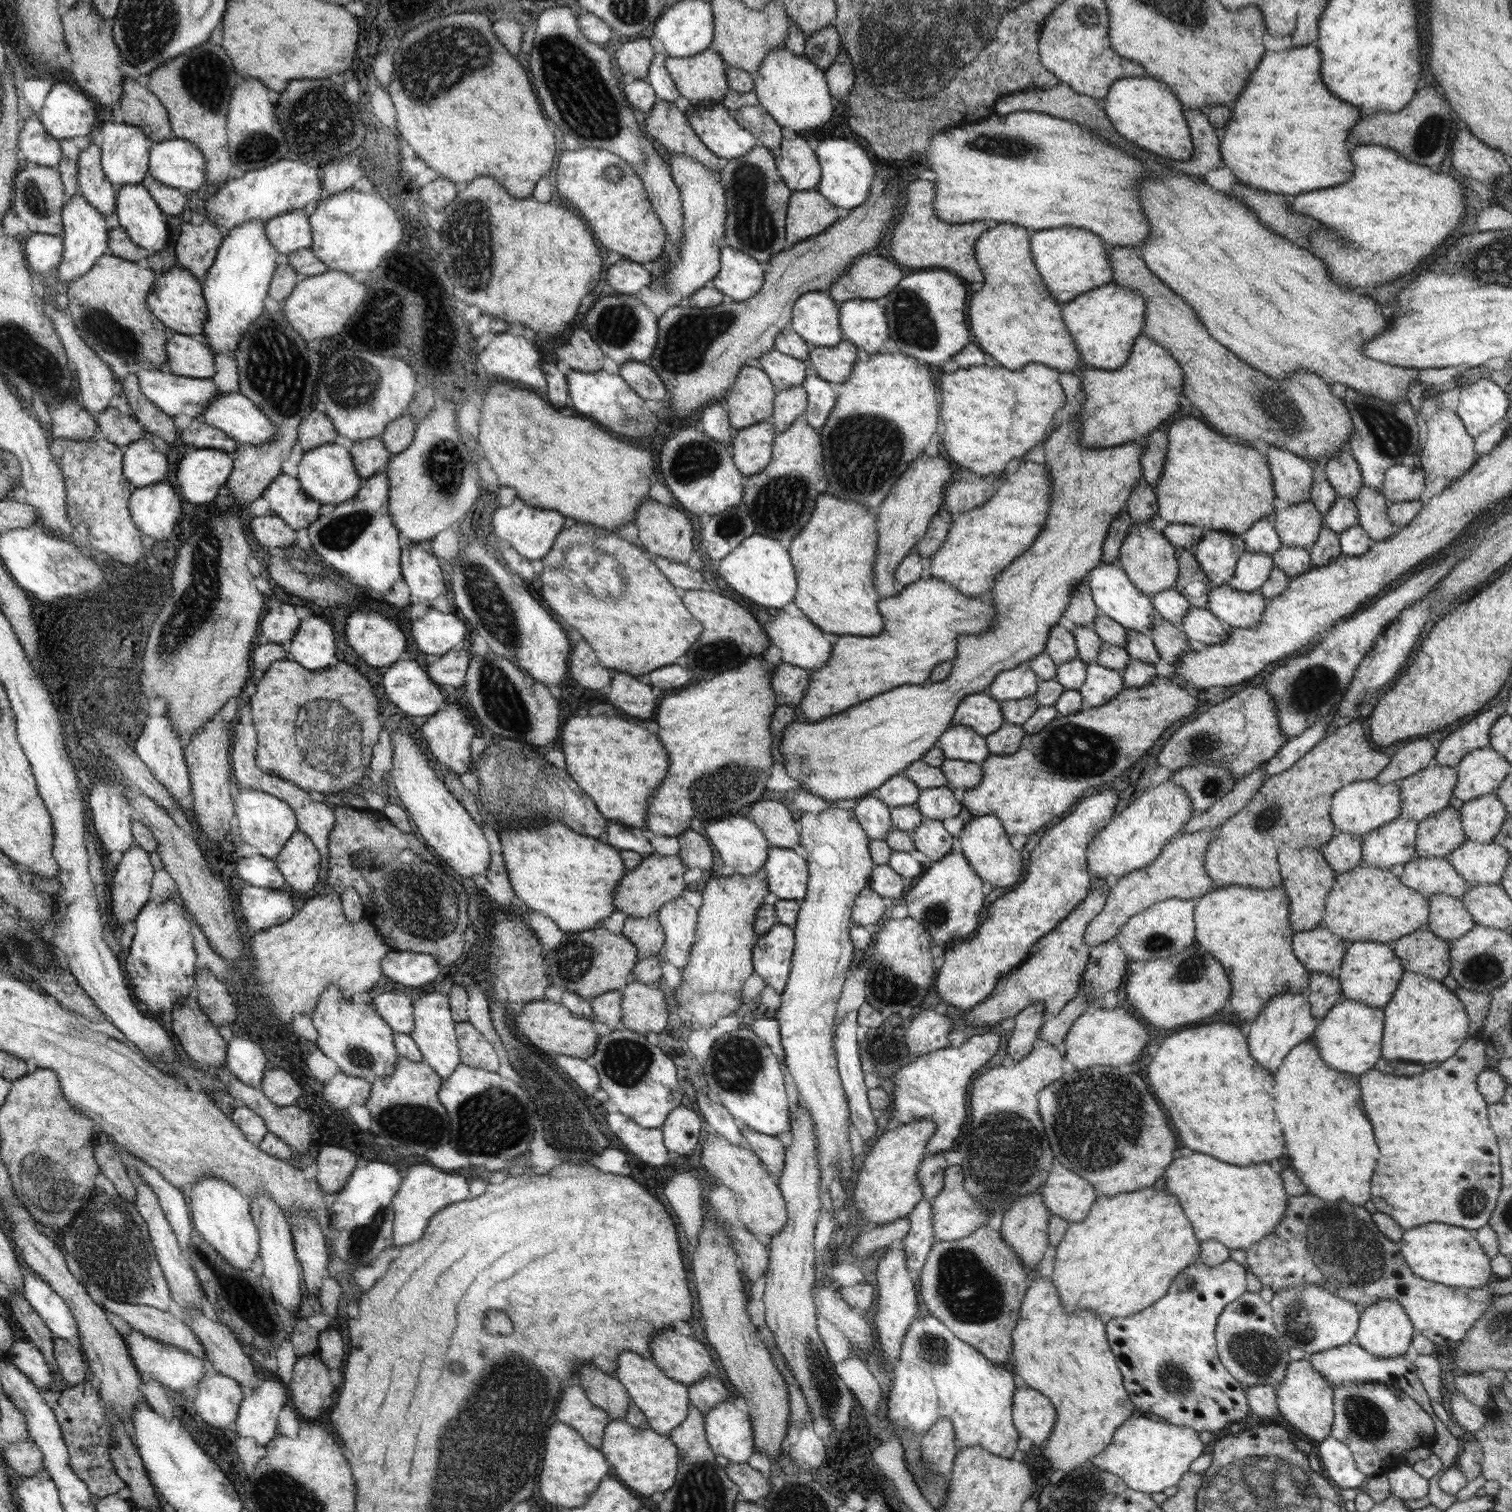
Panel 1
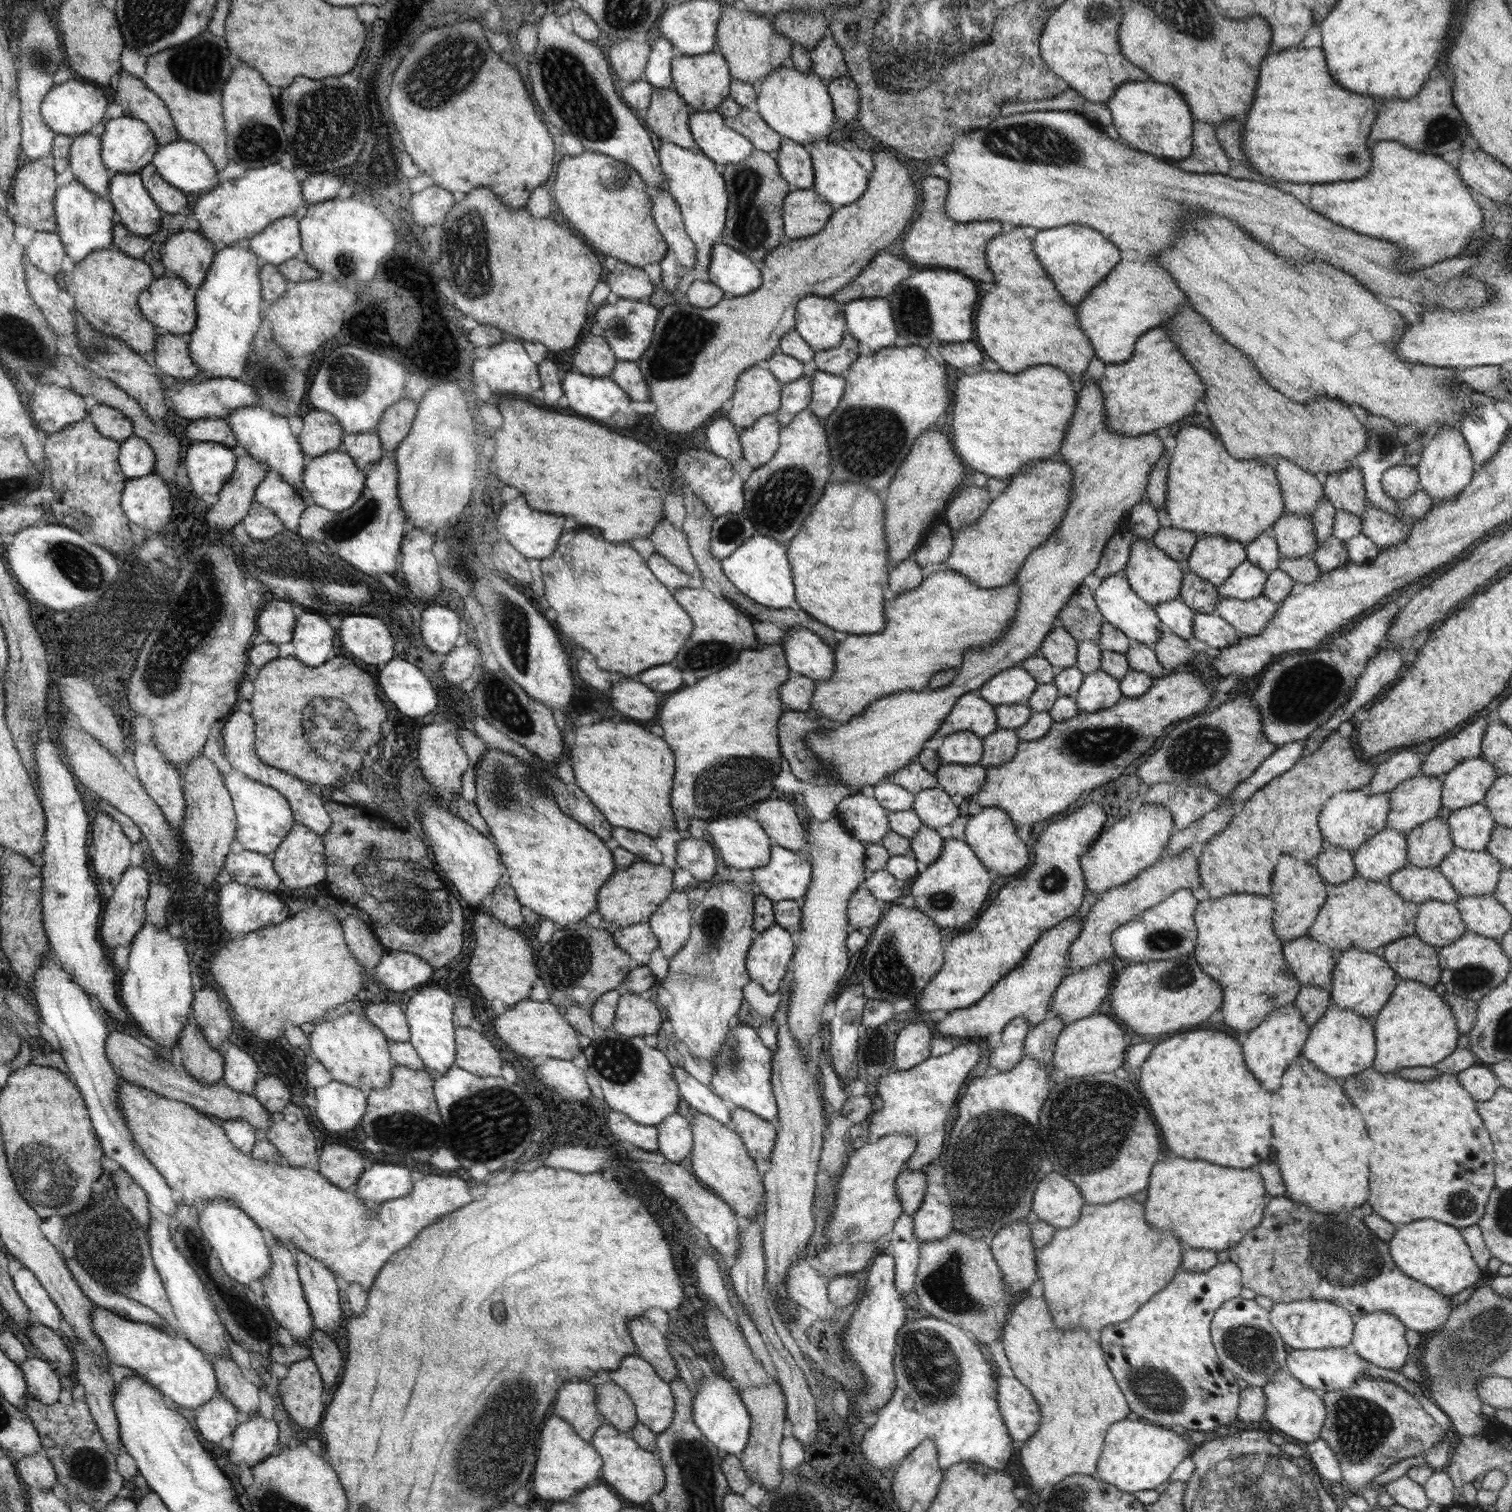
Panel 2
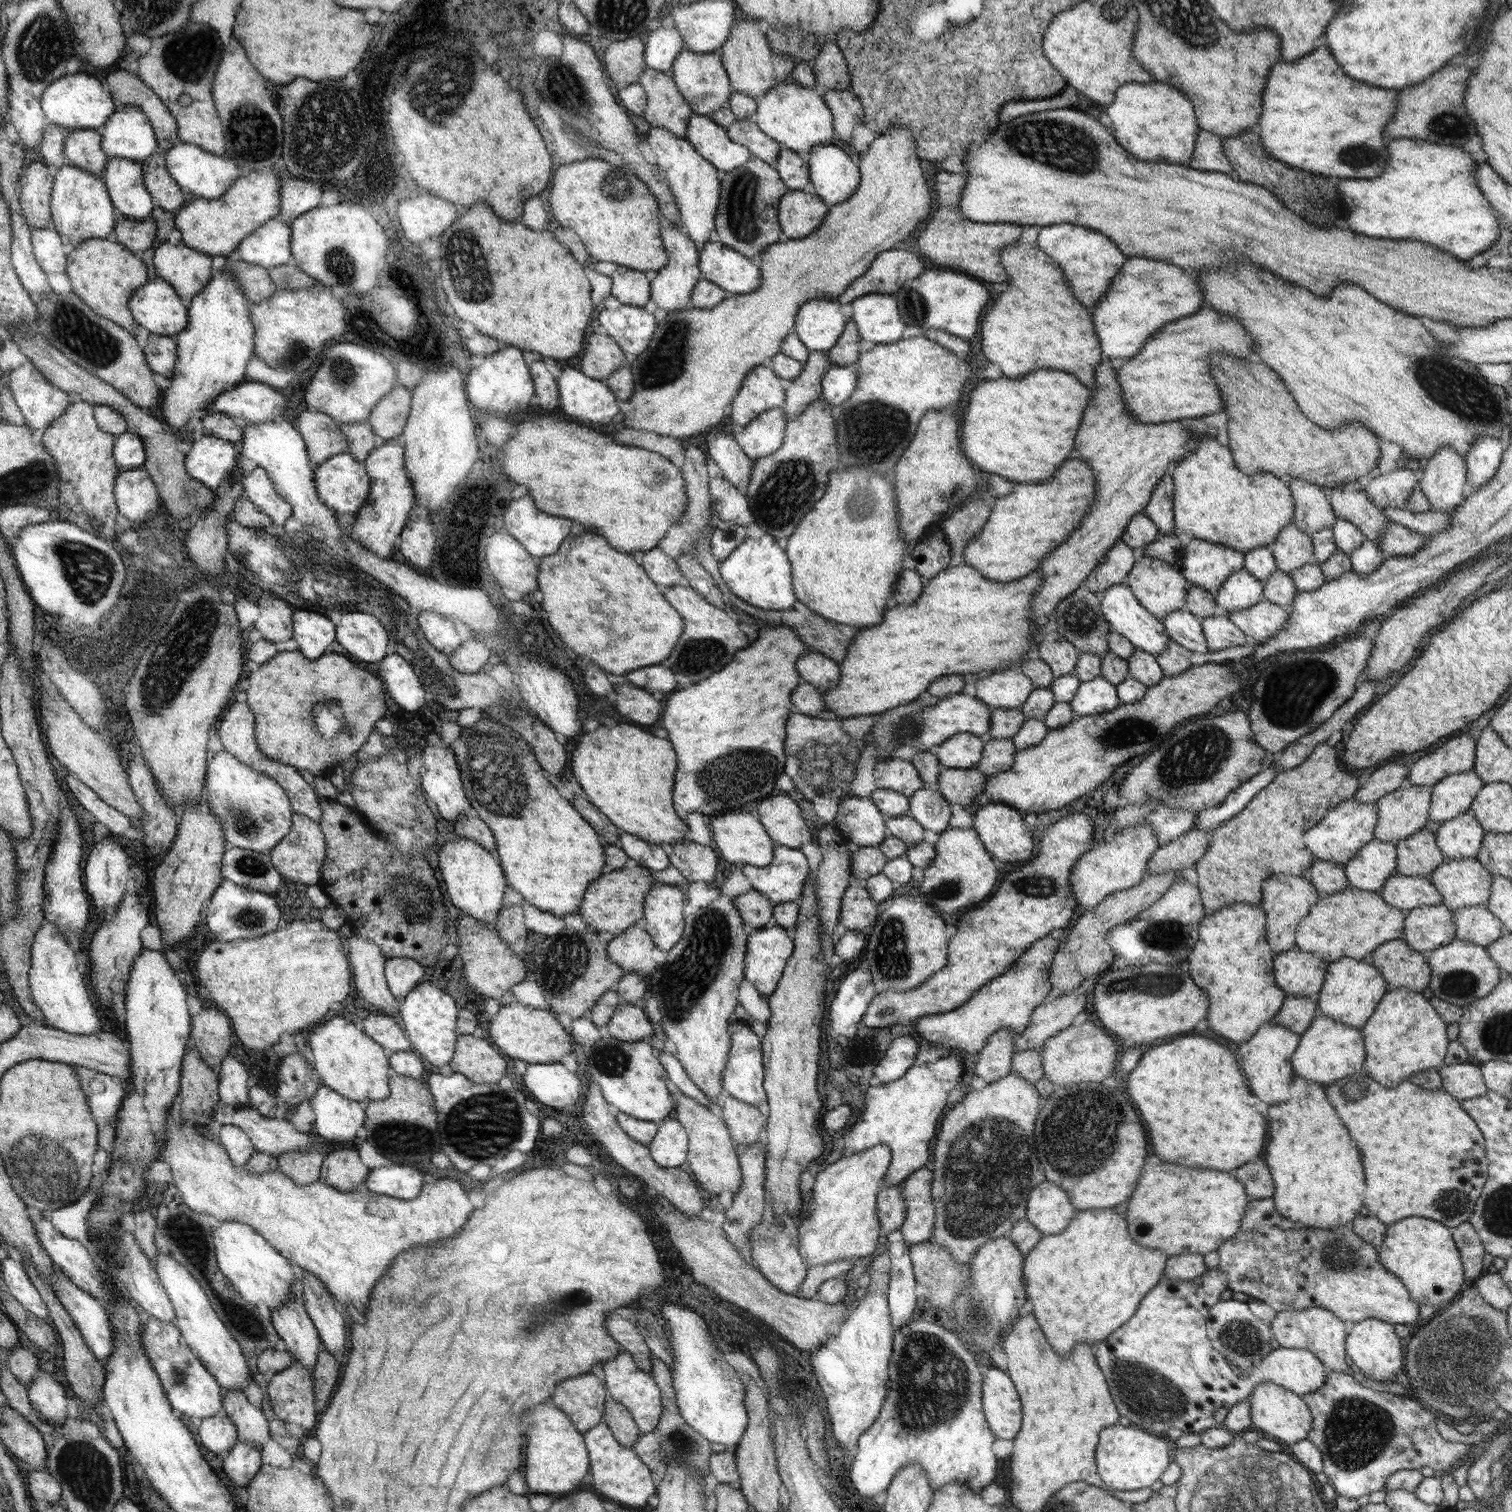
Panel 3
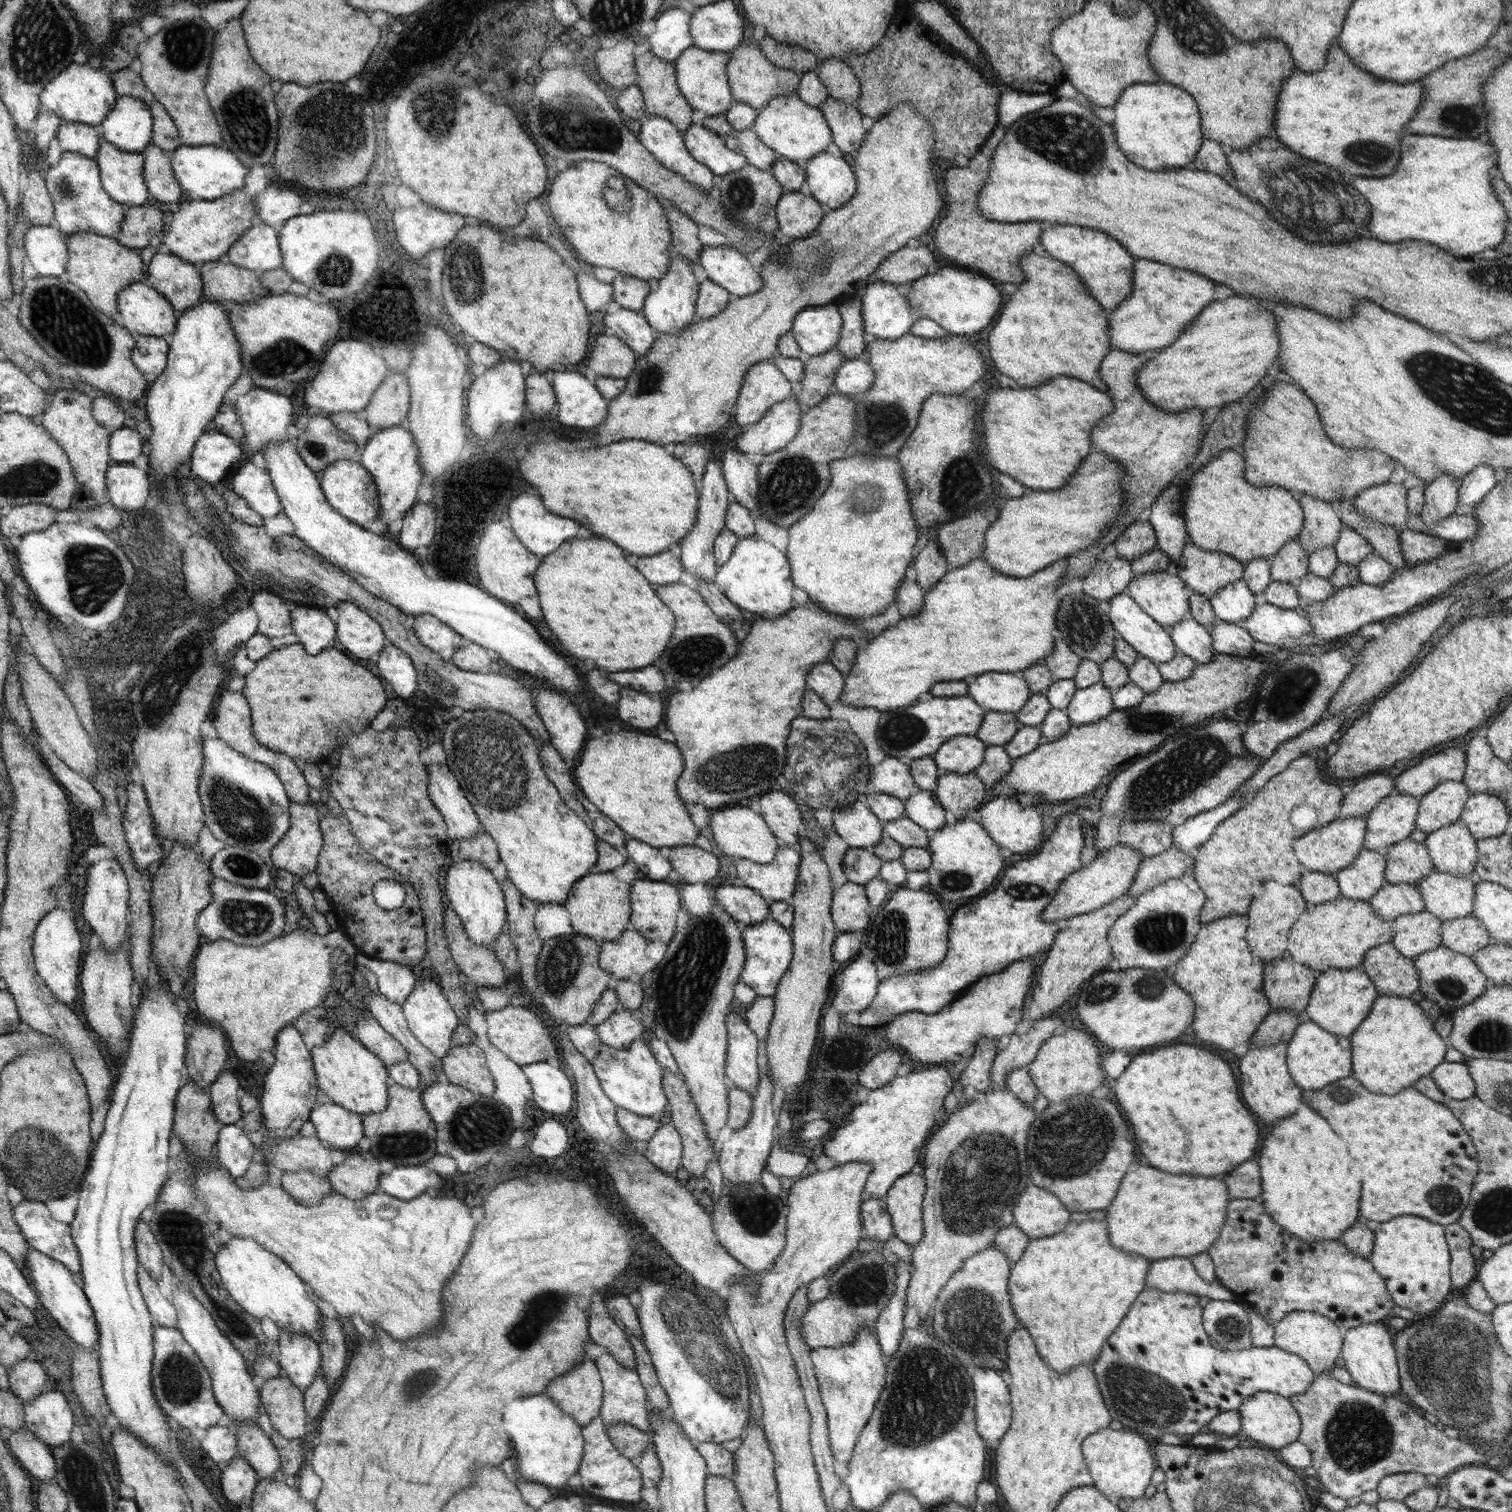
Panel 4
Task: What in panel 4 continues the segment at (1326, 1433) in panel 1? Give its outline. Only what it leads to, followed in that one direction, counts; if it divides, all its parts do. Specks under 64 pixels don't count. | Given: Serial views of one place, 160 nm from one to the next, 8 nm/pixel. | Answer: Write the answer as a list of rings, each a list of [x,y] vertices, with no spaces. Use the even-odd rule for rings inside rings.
[[[1258,1392],[1248,1397],[1244,1404],[1238,1408],[1240,1413],[1240,1425],[1242,1438],[1257,1442],[1258,1446],[1278,1450],[1285,1448],[1288,1444],[1297,1442],[1302,1432],[1302,1422],[1292,1407],[1289,1397],[1280,1396],[1272,1392]]]

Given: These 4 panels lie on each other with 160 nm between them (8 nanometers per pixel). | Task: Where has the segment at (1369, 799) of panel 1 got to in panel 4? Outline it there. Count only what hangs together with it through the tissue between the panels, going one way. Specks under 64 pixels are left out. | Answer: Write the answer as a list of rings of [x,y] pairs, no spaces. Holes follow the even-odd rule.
[[[1365,817],[1336,818],[1330,824],[1308,831],[1293,842],[1293,853],[1307,871],[1325,872],[1334,875],[1348,868],[1363,849]]]

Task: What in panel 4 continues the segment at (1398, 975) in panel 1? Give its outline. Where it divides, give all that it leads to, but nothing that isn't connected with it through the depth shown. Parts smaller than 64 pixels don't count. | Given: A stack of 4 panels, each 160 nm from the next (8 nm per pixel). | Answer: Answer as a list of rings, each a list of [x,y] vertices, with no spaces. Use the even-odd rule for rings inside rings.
[[[1358,967],[1318,971],[1306,1012],[1312,1022],[1336,1036],[1350,1036],[1370,1014],[1374,1000],[1379,997],[1376,987],[1366,973]]]

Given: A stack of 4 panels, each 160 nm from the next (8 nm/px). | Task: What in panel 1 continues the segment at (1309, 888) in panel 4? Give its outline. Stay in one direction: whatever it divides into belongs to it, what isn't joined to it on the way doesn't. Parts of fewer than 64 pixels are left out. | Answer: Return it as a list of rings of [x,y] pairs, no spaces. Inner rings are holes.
[[[1337,832],[1318,849],[1338,876],[1363,864],[1363,858],[1361,857],[1362,841],[1362,836]]]

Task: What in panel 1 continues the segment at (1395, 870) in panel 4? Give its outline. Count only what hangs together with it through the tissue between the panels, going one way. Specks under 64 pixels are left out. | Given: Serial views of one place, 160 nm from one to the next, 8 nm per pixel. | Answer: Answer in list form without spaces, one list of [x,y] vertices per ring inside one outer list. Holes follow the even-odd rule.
[[[1448,806],[1419,822],[1415,849],[1419,857],[1445,858],[1466,840],[1460,811]]]

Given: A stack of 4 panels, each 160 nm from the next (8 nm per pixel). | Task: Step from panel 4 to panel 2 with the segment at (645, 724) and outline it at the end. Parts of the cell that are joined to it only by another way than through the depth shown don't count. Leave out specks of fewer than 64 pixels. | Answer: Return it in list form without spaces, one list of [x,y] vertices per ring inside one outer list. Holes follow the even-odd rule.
[[[622,678],[612,686],[612,704],[618,712],[634,720],[652,720],[658,712],[656,692],[632,678]]]

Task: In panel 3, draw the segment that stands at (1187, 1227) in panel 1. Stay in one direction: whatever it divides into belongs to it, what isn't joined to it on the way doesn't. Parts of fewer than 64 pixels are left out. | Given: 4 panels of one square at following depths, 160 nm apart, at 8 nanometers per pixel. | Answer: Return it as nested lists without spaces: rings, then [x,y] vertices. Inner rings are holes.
[[[1113,1208],[1077,1211],[1075,1217],[1070,1219],[1065,1232],[1043,1236],[1038,1241],[1038,1244],[1023,1258],[1022,1270],[1027,1300],[1032,1302],[1032,1313],[1036,1317],[1053,1351],[1060,1356],[1068,1356],[1077,1344],[1089,1344],[1093,1346],[1096,1342],[1108,1338],[1112,1332],[1133,1317],[1144,1295],[1148,1294],[1148,1291],[1152,1290],[1152,1287],[1155,1287],[1164,1278],[1163,1270],[1168,1259],[1169,1256],[1161,1252],[1161,1250],[1144,1248],[1136,1244],[1129,1235],[1125,1216],[1122,1213],[1116,1213]]]

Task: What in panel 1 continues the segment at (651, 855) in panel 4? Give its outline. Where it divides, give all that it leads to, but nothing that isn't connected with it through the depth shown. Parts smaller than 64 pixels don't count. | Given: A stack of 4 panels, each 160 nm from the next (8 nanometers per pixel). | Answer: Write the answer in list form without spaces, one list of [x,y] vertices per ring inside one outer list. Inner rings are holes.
[[[609,821],[607,826],[607,842],[618,850],[633,850],[643,856],[652,855],[654,847],[642,834],[642,831],[643,829]]]

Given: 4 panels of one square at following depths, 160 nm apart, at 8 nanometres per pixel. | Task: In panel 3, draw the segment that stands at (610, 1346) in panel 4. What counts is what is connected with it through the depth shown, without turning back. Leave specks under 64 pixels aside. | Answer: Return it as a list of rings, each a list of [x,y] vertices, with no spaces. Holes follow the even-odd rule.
[[[612,1310],[608,1313],[605,1326],[607,1333],[619,1343],[622,1351],[632,1355],[636,1366],[649,1373],[652,1370],[651,1356],[653,1354],[643,1335],[639,1333],[636,1323],[622,1318],[615,1310]]]

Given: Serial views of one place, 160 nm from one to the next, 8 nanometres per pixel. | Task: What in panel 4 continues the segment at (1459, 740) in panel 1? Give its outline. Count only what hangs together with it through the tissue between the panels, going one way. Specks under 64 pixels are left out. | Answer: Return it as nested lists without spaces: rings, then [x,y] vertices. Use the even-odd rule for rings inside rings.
[[[1449,747],[1403,771],[1395,779],[1394,793],[1423,797],[1446,781],[1460,782],[1465,773],[1464,747]]]

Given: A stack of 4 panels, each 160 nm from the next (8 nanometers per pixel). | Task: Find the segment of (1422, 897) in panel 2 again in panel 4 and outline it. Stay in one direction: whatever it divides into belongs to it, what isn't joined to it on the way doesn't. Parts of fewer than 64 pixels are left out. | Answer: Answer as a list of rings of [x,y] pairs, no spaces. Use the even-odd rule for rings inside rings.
[[[1387,882],[1368,901],[1382,921],[1393,922],[1399,916],[1424,911],[1424,899],[1414,884]]]

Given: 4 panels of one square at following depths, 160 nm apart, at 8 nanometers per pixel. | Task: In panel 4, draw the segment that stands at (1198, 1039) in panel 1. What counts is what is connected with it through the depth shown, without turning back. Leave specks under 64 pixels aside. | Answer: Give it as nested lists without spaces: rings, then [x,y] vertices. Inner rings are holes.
[[[1178,1044],[1138,1054],[1132,1058],[1126,1072],[1116,1080],[1114,1092],[1116,1102],[1120,1104],[1124,1118],[1136,1136],[1138,1152],[1152,1168],[1168,1174],[1218,1176],[1232,1172],[1258,1150],[1260,1128],[1256,1126],[1256,1116],[1242,1104],[1240,1094],[1236,1094],[1238,1086],[1232,1068],[1204,1048]]]

